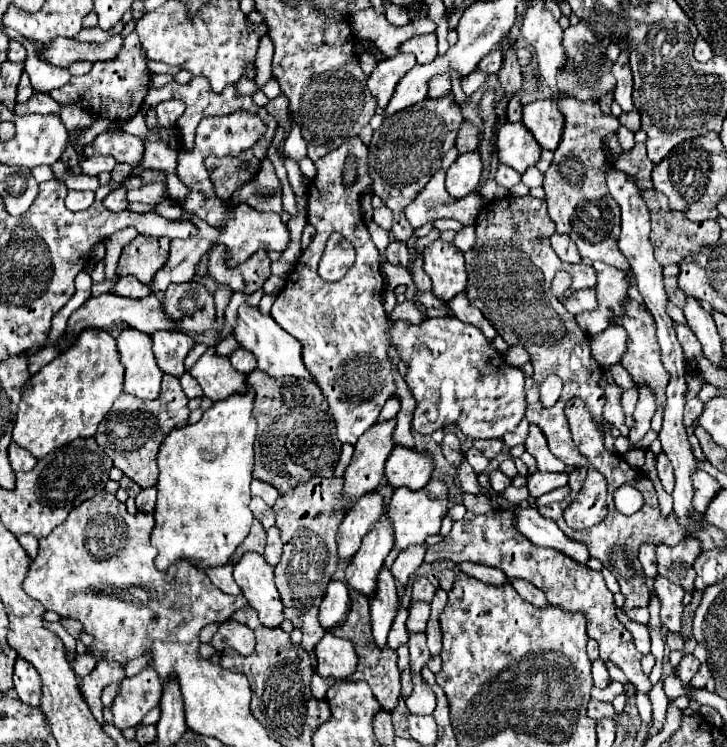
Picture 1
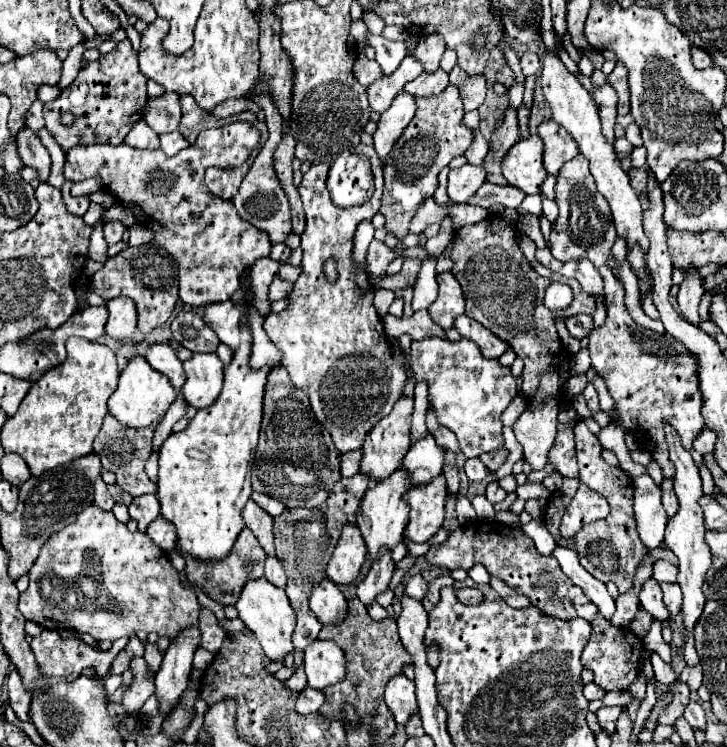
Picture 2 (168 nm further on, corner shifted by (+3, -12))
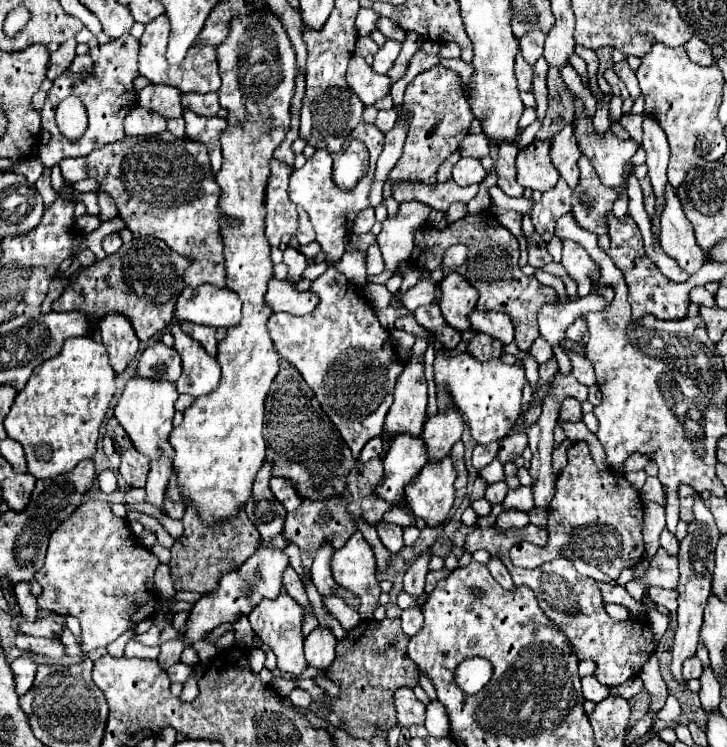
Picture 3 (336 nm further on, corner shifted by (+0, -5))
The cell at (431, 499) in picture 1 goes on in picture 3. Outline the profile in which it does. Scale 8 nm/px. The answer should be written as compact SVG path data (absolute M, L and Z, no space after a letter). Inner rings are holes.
M449 457L427 463L415 485L407 489L407 509L425 521L427 527L439 527L455 501L455 469Z

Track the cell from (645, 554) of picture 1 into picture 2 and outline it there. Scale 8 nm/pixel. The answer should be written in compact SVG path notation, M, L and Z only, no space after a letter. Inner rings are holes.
M650 578L648 582L644 582L644 588L640 592L640 604L646 612L650 612L652 616L660 618L660 620L666 620L670 618L670 612L662 600L662 590L660 590L660 584Z

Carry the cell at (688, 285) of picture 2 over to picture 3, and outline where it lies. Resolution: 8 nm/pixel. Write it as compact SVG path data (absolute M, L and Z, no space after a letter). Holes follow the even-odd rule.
M667 185L667 205L661 217L659 241L663 251L689 275L697 273L707 263L705 251L695 243L691 223L687 221L681 201L675 197L675 189L671 185Z

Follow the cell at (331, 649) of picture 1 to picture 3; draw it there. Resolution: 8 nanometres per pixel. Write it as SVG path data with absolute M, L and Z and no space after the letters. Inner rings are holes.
M315 627L307 637L305 637L305 659L309 667L315 669L329 669L331 663L335 661L335 635L327 627Z

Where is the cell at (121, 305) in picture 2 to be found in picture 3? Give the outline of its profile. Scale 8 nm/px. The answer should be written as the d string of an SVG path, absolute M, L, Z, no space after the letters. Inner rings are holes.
M107 313L101 323L101 337L103 337L103 345L107 349L109 361L113 365L113 369L117 373L121 373L131 359L137 353L139 347L139 339L135 335L135 329L131 325L131 321L121 315L121 313Z

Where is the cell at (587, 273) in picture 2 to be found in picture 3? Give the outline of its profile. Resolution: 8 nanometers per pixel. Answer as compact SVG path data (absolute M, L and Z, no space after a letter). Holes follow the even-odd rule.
M563 241L563 259L561 259L565 271L569 277L577 283L577 291L581 297L591 293L591 275L597 271L595 261L589 257L589 253L575 241Z

